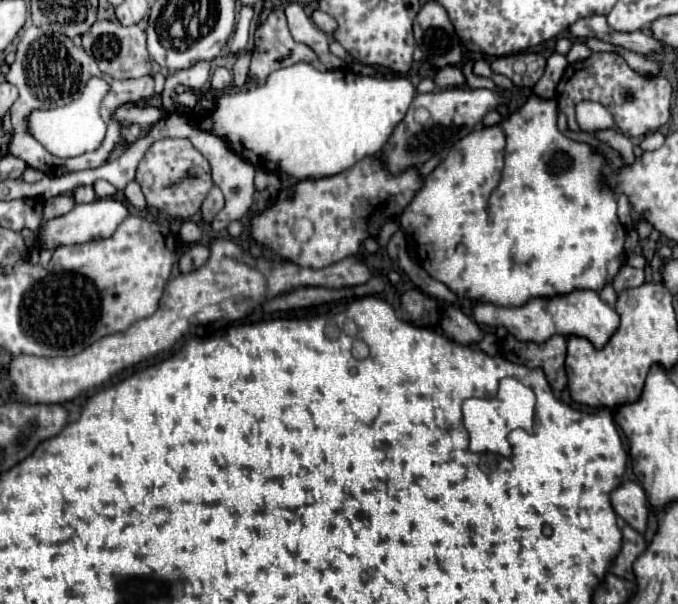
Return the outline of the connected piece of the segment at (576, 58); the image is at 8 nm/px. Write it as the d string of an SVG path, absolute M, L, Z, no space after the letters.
M575 42L573 48L571 48L569 54L567 54L567 60L573 64L573 62L581 62L581 60L585 60L587 56L591 56L591 50L585 46L585 42Z

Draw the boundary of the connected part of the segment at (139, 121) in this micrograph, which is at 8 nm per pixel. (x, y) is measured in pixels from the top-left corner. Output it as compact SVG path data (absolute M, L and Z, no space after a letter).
M123 104L123 108L117 108L111 118L121 124L121 138L125 144L135 144L139 138L147 136L147 132L165 118L167 112L163 108L157 108L153 104Z

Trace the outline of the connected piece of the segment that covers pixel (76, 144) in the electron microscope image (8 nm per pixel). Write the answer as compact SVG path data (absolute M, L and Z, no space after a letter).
M91 78L85 86L85 92L81 98L73 100L67 106L53 108L53 110L35 110L29 116L29 130L31 134L55 156L59 158L69 158L69 156L79 156L83 152L91 152L99 148L99 144L105 138L105 122L99 116L99 104L103 96L109 92L109 84L101 78Z

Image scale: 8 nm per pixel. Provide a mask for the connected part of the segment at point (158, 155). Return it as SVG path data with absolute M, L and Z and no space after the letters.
M163 138L153 142L137 166L135 180L141 186L149 206L177 220L187 220L197 214L207 192L213 188L207 158L197 152L187 138Z

